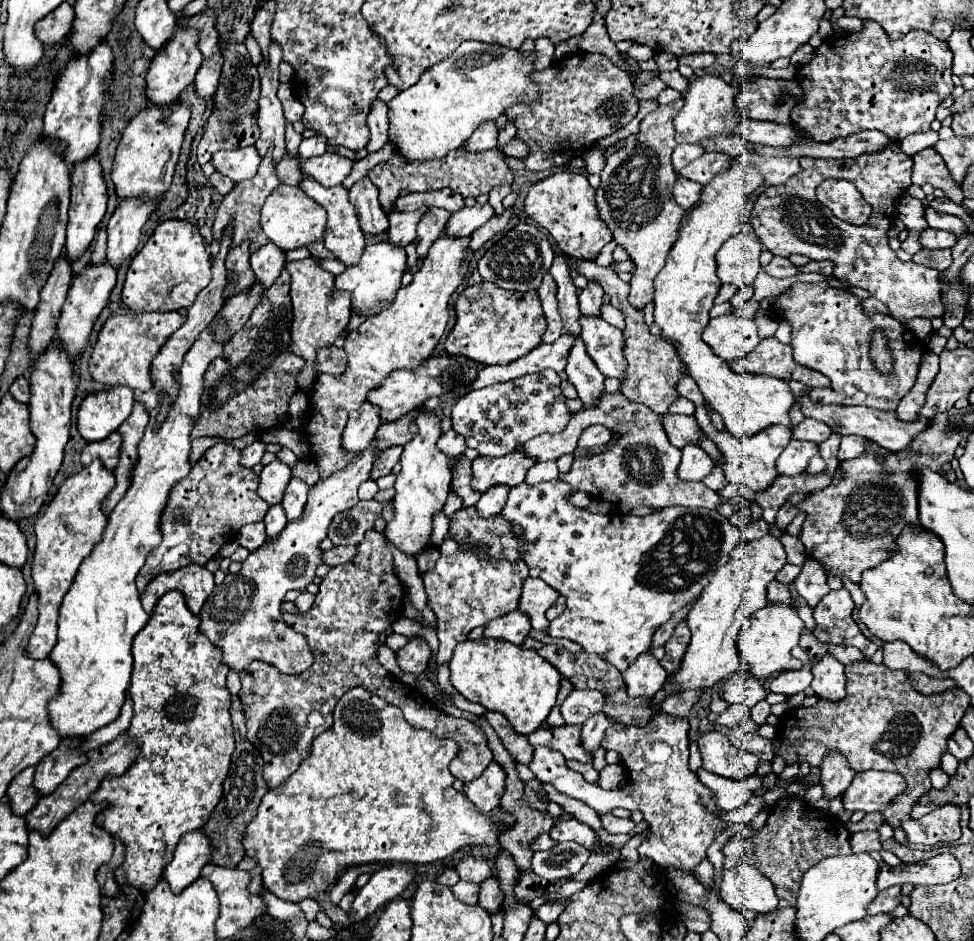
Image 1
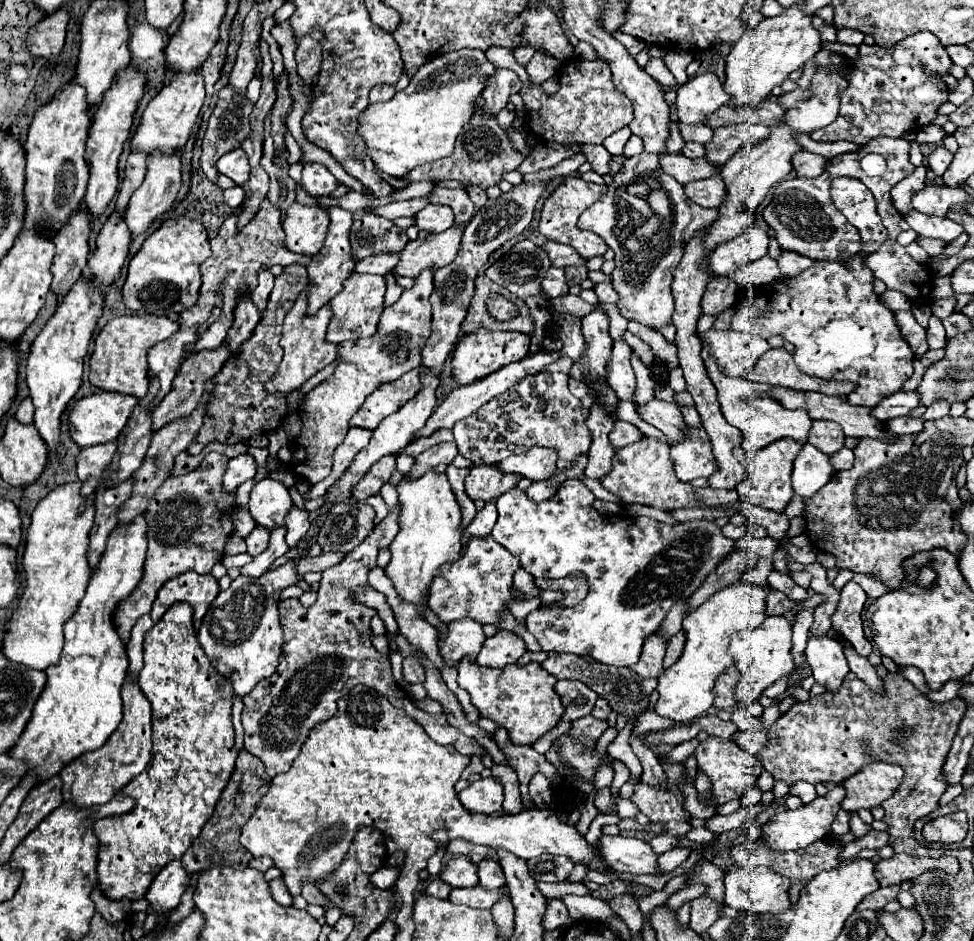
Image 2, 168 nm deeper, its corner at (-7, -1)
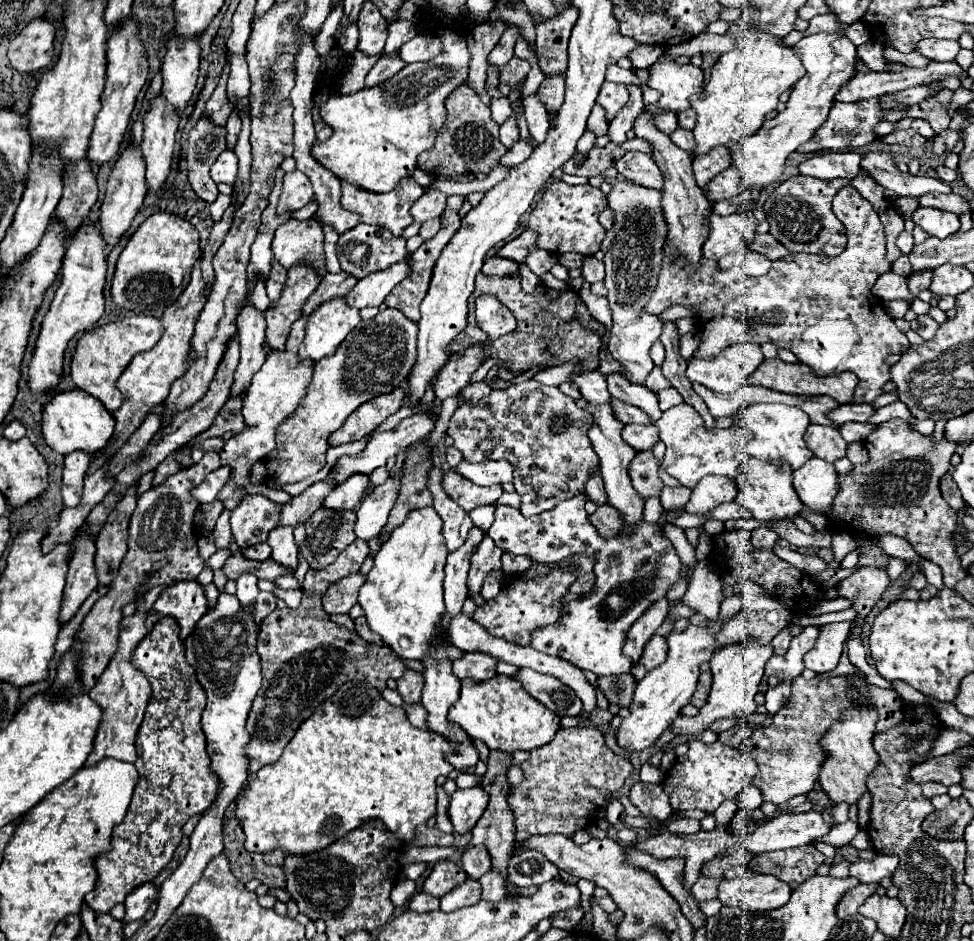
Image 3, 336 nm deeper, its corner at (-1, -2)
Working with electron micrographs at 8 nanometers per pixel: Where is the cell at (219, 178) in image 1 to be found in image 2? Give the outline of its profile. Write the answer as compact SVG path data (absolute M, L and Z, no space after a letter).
M242 187L226 189L226 191L224 191L224 199L226 199L228 207L232 207L232 209L240 207L240 205L242 205L242 201L244 201L244 191L242 191Z

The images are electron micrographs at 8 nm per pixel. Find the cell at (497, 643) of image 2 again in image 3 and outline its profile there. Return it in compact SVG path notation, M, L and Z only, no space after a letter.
M464 652L460 660L454 662L454 674L464 680L490 680L496 676L496 664L498 660L488 654L476 654L476 652Z

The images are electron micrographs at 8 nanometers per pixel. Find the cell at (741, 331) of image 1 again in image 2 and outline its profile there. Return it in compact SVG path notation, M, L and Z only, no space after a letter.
M706 331L700 335L708 343L718 369L728 377L746 377L758 357L770 349L766 339L736 331Z

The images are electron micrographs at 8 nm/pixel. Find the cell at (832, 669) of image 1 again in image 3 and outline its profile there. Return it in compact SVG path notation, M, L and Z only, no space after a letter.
M836 622L836 624L822 626L816 646L804 656L806 668L814 670L816 674L834 670L844 650L844 642L848 634L850 634L850 622Z

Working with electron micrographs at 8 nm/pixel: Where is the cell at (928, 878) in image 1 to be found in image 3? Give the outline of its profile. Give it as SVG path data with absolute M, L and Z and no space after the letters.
M876 854L874 860L858 860L850 866L850 876L858 878L864 884L880 882L886 876L892 876L898 868L898 858L896 856L880 856Z

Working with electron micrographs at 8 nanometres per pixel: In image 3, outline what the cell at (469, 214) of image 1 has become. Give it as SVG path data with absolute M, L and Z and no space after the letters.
M406 256L402 262L392 264L392 268L386 268L384 272L372 272L372 276L358 280L354 290L346 294L346 300L354 308L366 308L366 306L380 306L384 302L384 296L400 284L408 272L412 272L410 256Z

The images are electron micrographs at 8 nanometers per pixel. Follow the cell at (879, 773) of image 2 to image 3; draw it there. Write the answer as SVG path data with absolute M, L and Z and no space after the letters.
M854 690L854 696L856 696L854 700L858 700L864 708L844 712L844 716L842 716L844 720L840 724L830 726L824 740L822 740L822 748L828 752L828 758L826 758L826 762L822 766L822 772L820 772L820 786L834 804L840 804L840 802L858 804L860 796L864 792L868 792L866 780L870 778L870 774L880 764L880 758L876 756L876 752L872 748L872 738L874 738L874 732L876 732L878 714L874 712L874 708L870 708L862 700L862 696L856 690Z

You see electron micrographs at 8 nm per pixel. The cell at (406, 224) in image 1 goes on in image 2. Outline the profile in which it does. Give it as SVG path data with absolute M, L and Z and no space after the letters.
M376 255L370 259L362 259L356 263L354 273L372 273L372 275L386 275L394 263L398 263L398 255Z

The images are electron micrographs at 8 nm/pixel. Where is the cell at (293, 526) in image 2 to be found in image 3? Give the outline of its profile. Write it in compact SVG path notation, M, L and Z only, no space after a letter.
M276 526L270 536L268 536L268 544L272 548L272 558L288 568L296 568L298 566L298 548L294 544L294 528L288 526Z

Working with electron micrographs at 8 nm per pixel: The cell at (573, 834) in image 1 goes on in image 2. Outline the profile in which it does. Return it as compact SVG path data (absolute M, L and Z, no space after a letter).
M602 835L598 841L598 849L602 859L618 873L630 873L630 875L656 875L658 869L658 855L652 851L652 847L646 841L634 839L634 837L606 837Z

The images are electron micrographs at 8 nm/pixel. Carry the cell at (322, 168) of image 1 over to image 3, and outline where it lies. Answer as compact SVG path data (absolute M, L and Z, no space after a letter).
M294 170L288 172L284 176L284 188L280 194L280 202L278 202L278 212L296 212L302 206L310 204L312 200L312 182L308 180L308 176L304 176L304 172Z

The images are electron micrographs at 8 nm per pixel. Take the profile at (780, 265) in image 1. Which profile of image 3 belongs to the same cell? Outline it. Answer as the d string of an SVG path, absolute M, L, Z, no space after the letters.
M748 252L742 260L742 268L746 276L764 276L772 268L772 262L764 254Z

